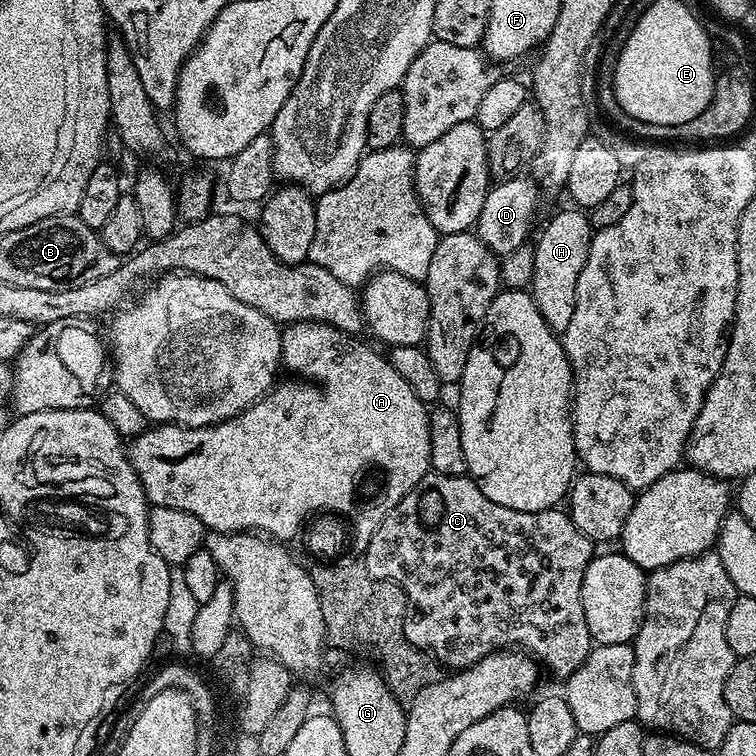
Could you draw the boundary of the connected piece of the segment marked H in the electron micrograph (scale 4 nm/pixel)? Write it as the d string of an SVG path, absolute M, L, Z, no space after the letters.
M568 206L565 212L552 216L548 225L539 232L534 240L534 274L530 291L542 318L557 334L562 334L566 326L570 326L570 318L574 314L574 302L578 290L578 274L582 274L582 266L586 266L586 258L590 254L590 242L594 235L592 221L583 211Z

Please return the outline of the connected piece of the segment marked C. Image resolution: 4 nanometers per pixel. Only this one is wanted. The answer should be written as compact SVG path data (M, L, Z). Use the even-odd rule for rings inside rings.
M429 471L428 475L422 478L422 482L418 482L418 486L410 490L410 494L406 494L397 504L391 505L385 511L374 538L370 538L367 550L362 553L362 559L375 580L391 580L400 585L406 601L404 614L406 638L421 652L427 652L435 657L445 669L470 668L491 652L520 649L539 661L545 669L548 667L560 682L564 682L588 661L588 655L594 647L590 626L586 626L586 614L582 614L582 578L586 574L586 566L594 555L592 548L593 540L586 538L586 534L582 534L578 526L574 526L567 511L559 507L547 508L541 512L510 510L506 506L498 506L498 502L490 502L490 498L486 498L486 494L482 494L482 490L478 490L476 483L467 475L451 476Z

